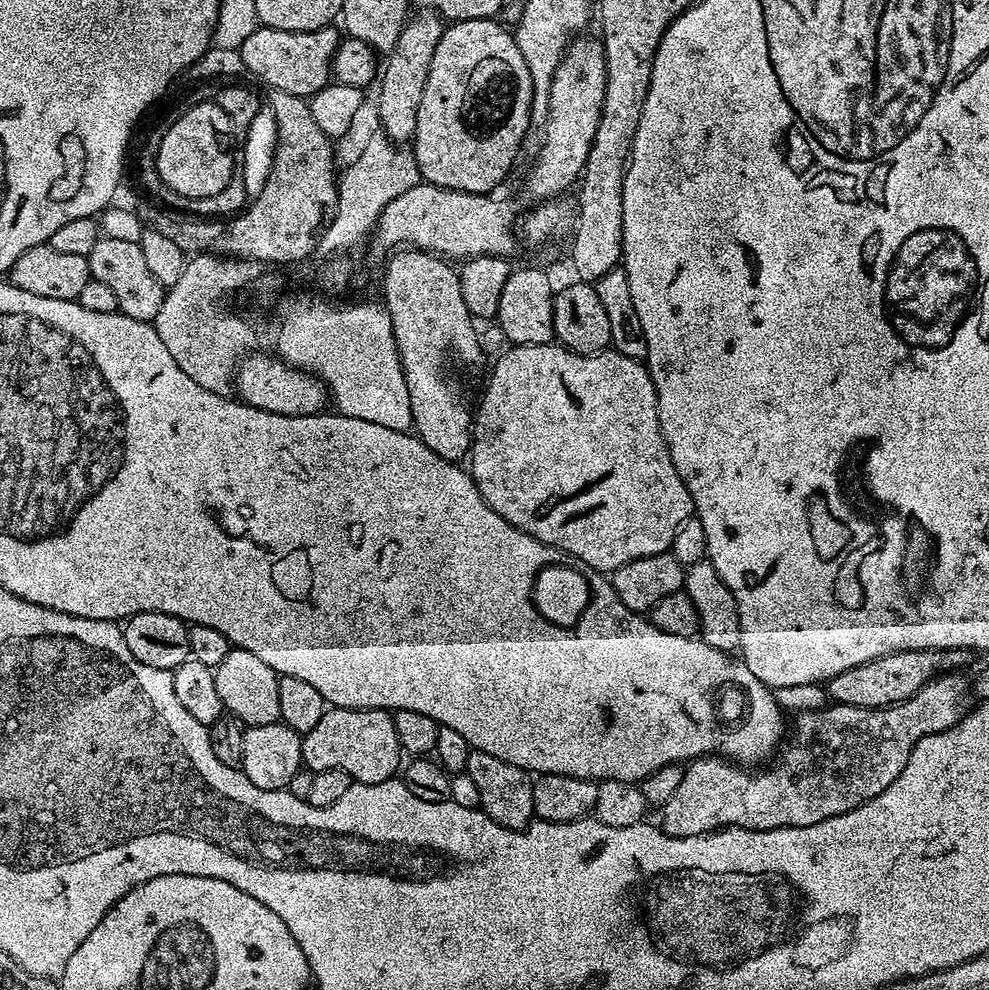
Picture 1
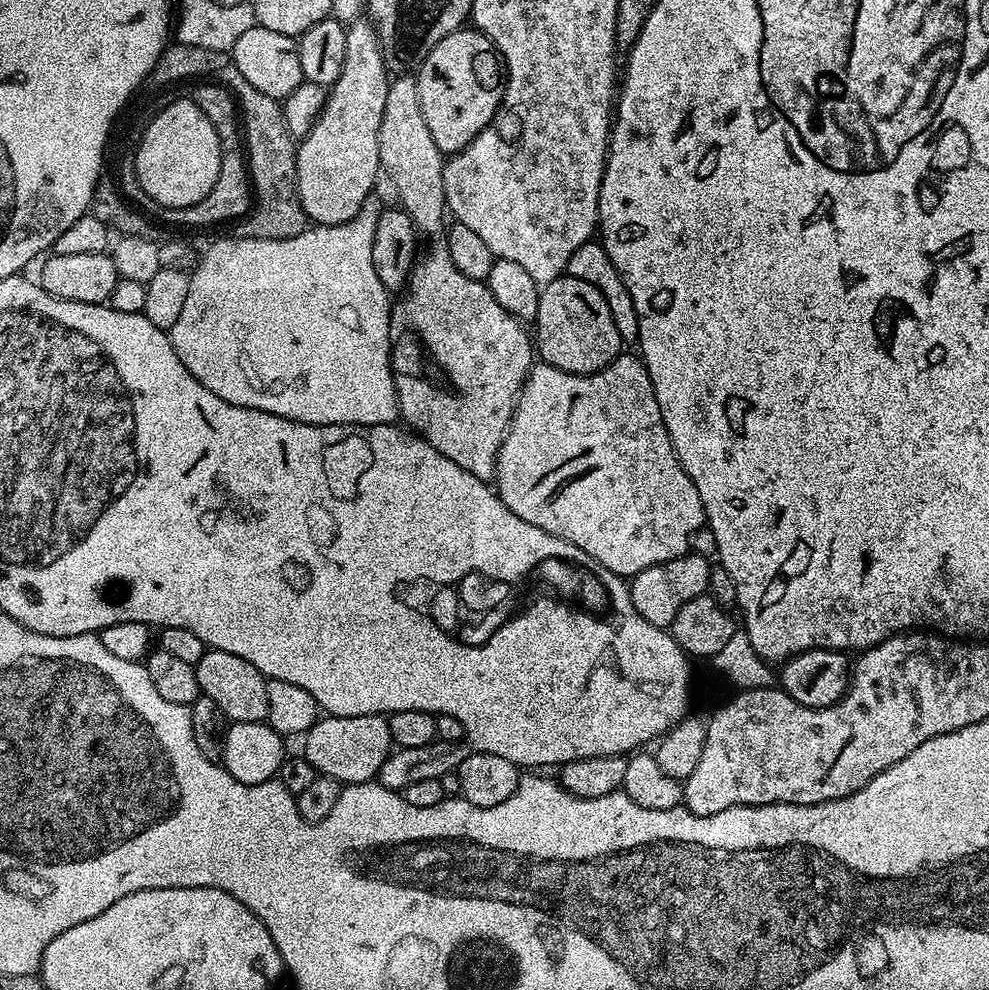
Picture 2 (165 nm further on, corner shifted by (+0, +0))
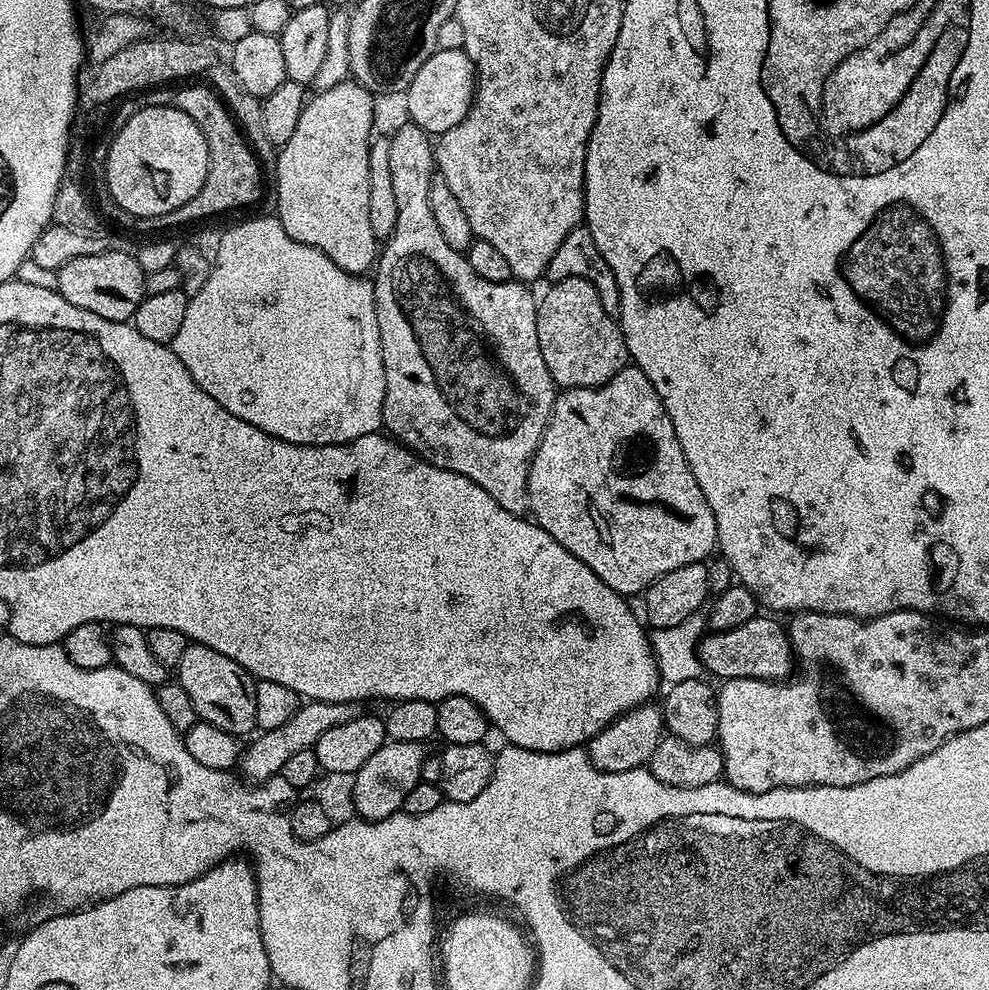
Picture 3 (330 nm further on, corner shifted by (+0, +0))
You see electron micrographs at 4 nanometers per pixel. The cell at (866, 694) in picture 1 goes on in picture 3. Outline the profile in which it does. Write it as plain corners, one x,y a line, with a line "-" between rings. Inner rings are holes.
758,614
750,618
750,622
742,622
742,626
734,626
725,632
709,631
703,637
698,653
703,671
709,677
717,676
720,682
738,678
784,682
793,675
797,659
788,629
783,623
780,625
778,621
771,620
776,619
771,615
764,615
768,614

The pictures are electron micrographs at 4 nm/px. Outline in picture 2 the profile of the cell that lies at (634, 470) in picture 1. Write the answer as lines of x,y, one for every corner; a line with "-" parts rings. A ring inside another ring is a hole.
621,354
610,366
601,372
591,372
588,376
570,374
566,370
558,370
543,362
533,363
528,377
524,380
524,388
516,401
516,410
512,413
512,425
508,427
506,438
500,447
496,459
496,475
494,488
502,503
508,507
522,522
530,522
530,526
538,526
538,530
546,530
546,534
554,534
554,538
562,538
578,550
590,554
594,562
606,566
615,576
631,578
642,570
654,566
658,562
670,562
679,556
689,555
692,535
701,527
705,527
704,507
702,498
698,498
698,490
694,482
686,474
676,456
674,446
670,442
670,434
662,422
662,410
658,410
658,398
654,398
654,386
650,382
650,374
639,355

